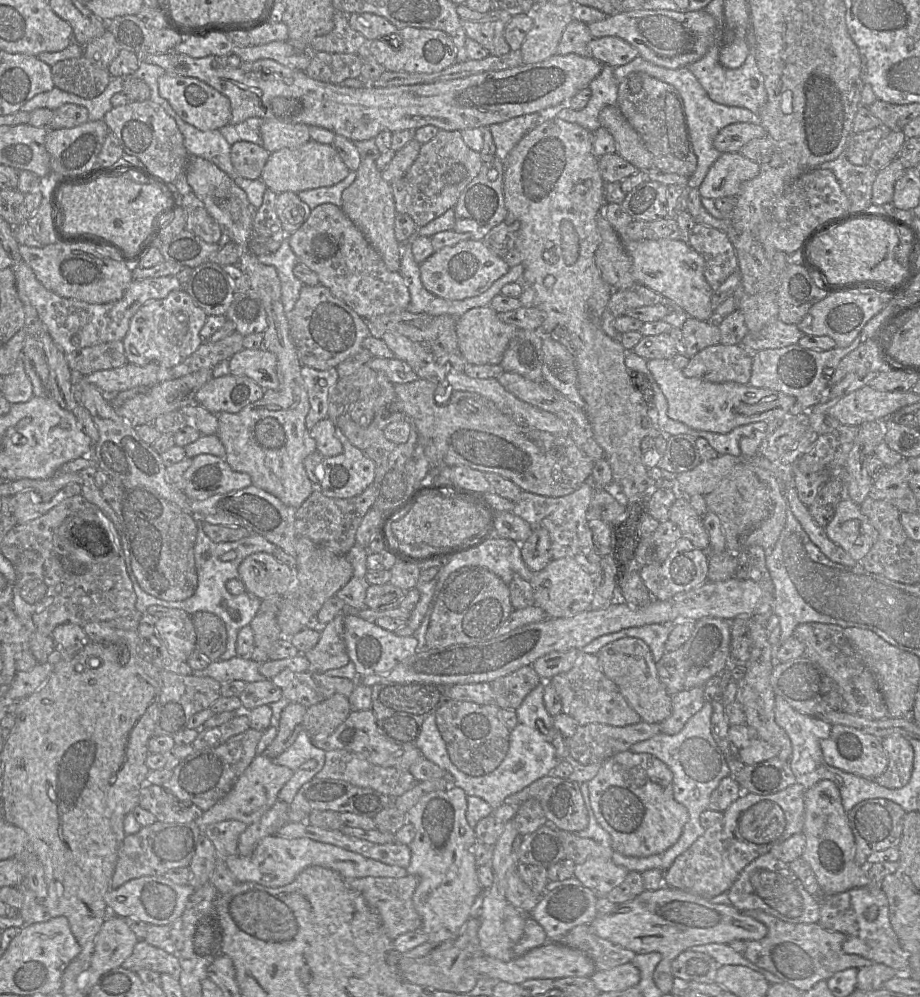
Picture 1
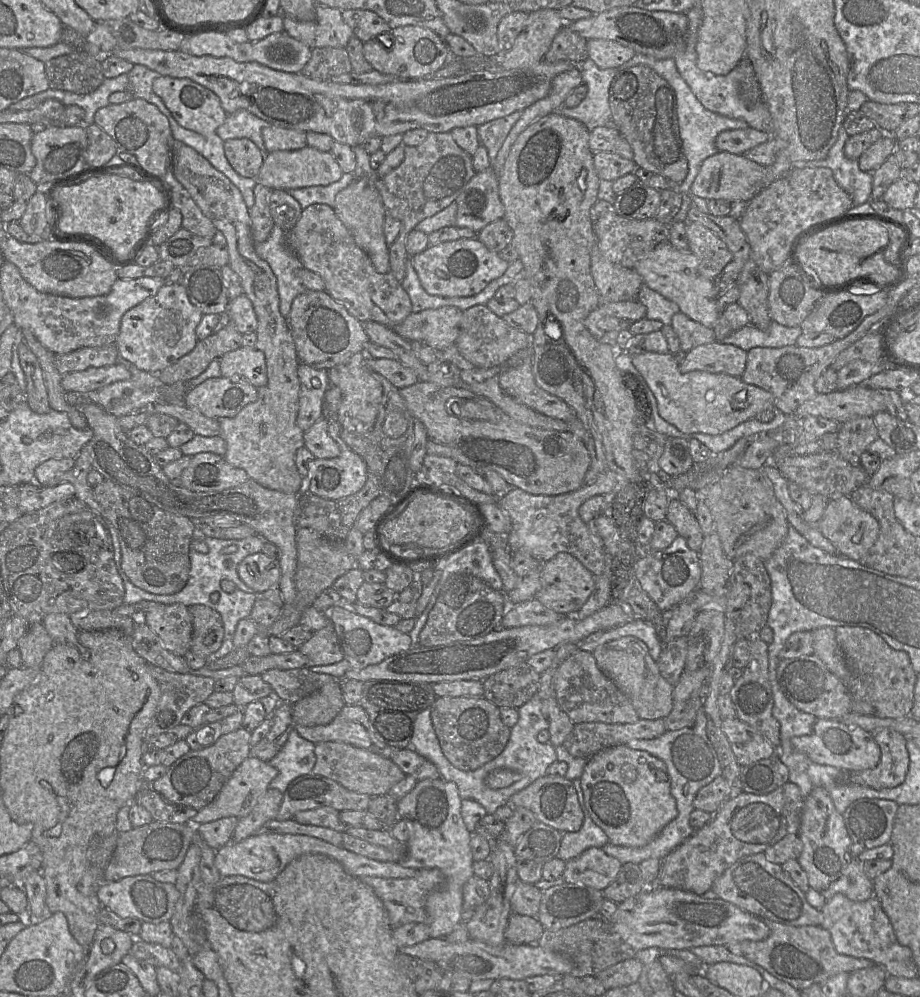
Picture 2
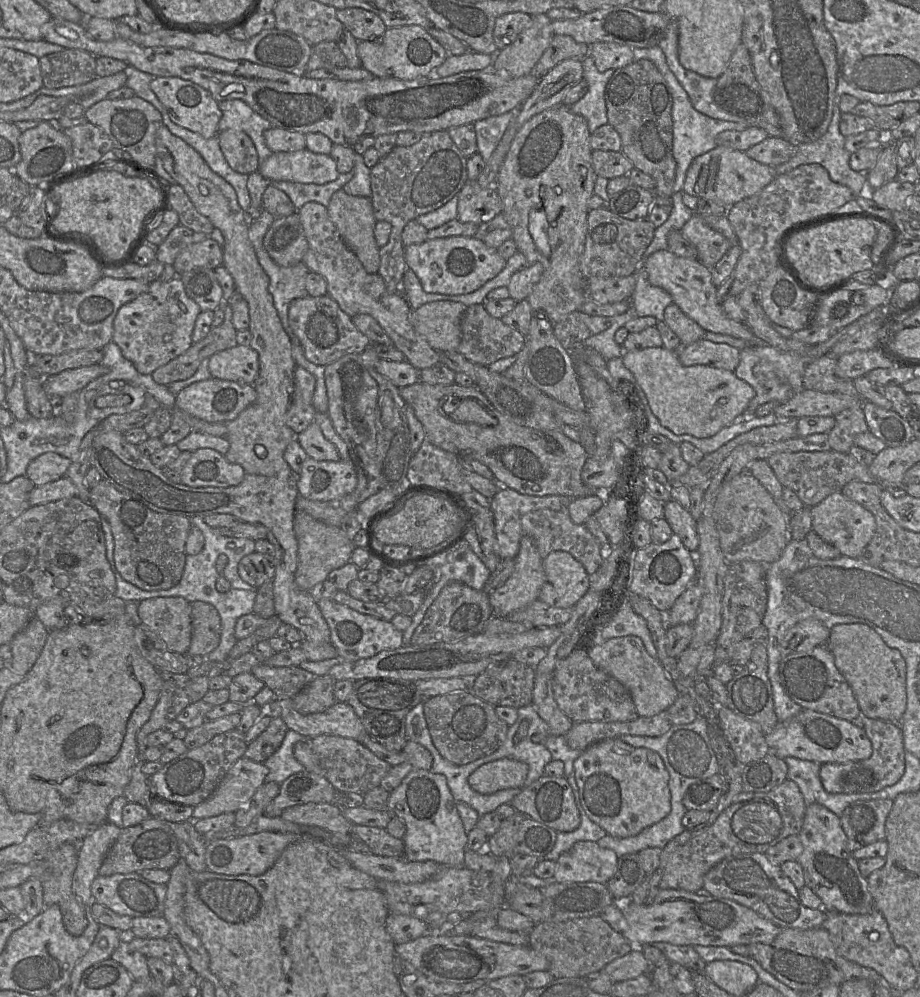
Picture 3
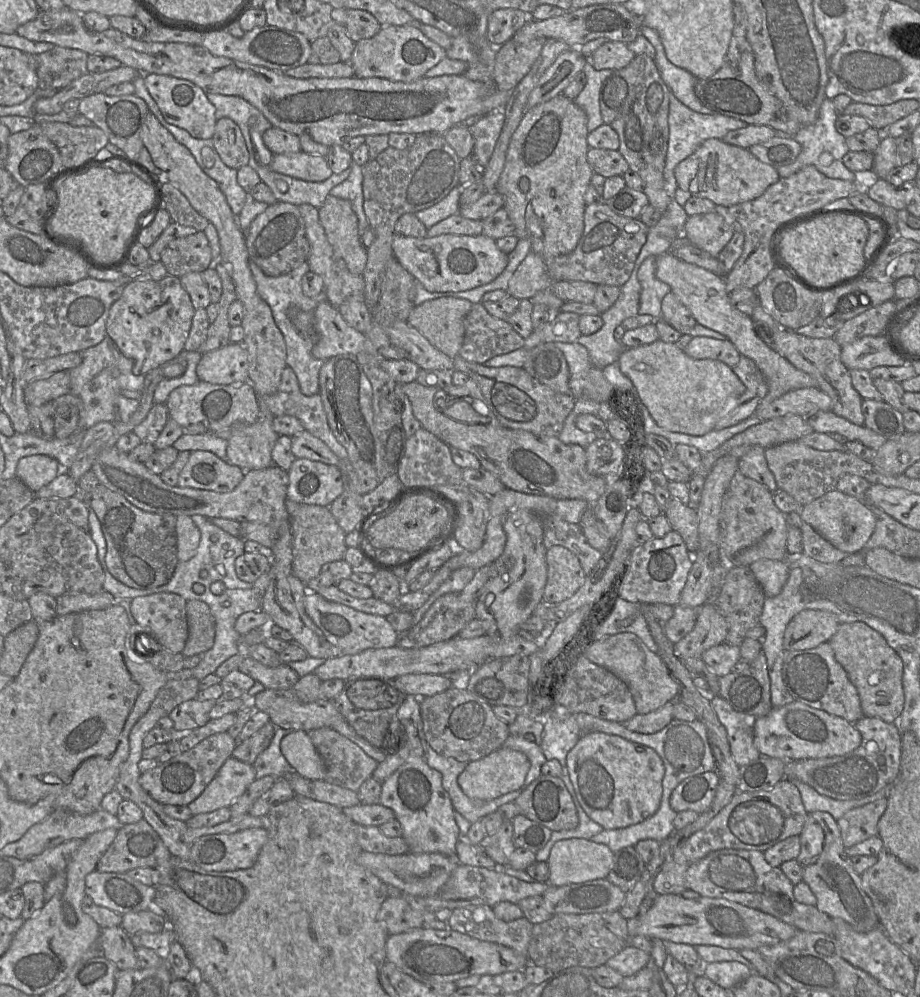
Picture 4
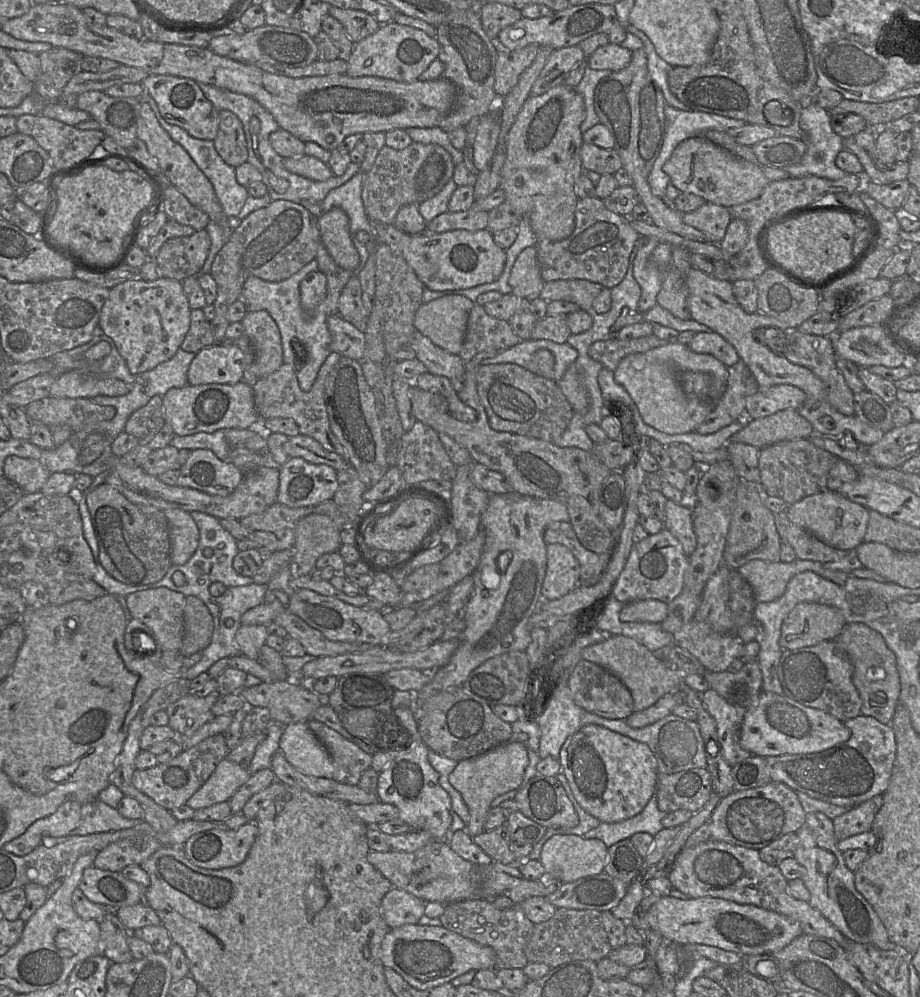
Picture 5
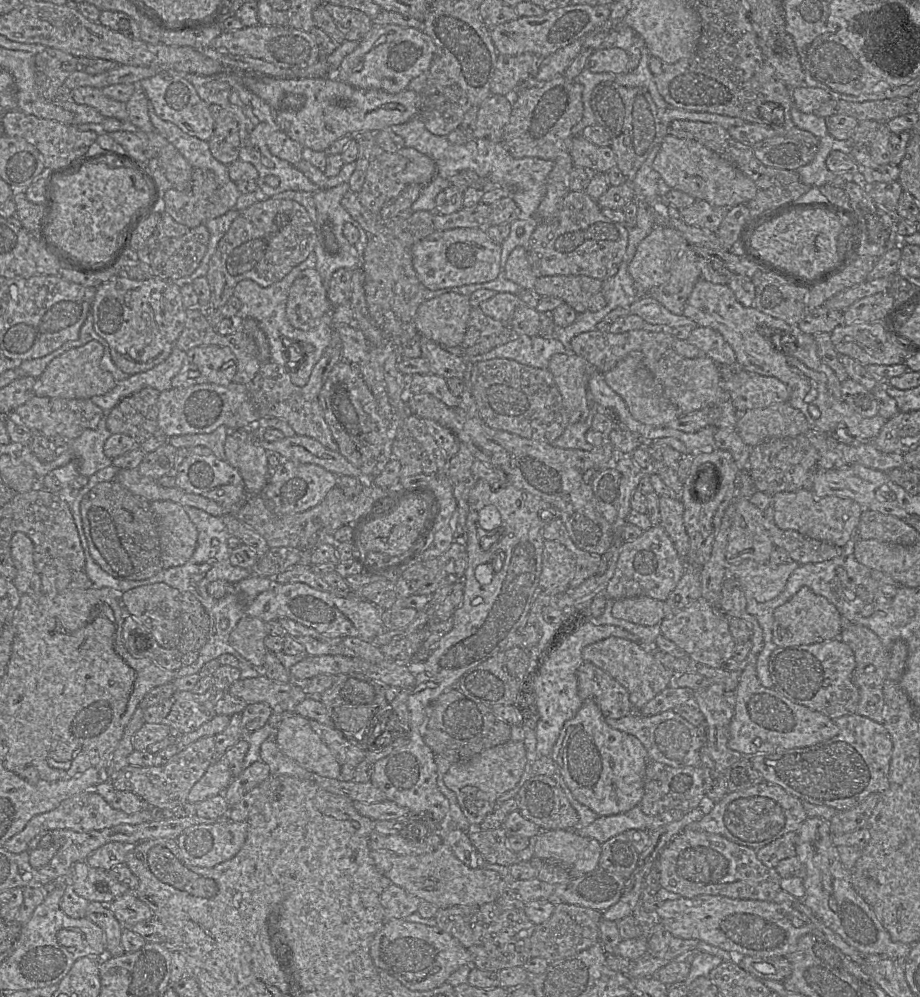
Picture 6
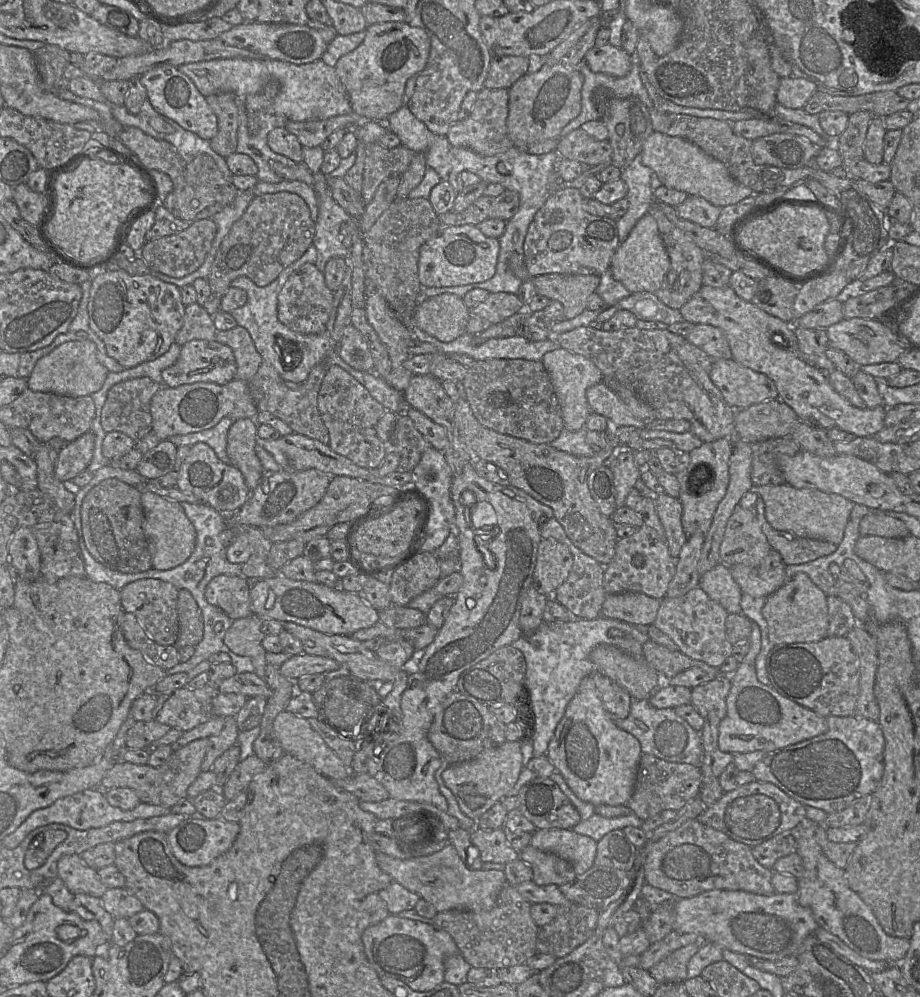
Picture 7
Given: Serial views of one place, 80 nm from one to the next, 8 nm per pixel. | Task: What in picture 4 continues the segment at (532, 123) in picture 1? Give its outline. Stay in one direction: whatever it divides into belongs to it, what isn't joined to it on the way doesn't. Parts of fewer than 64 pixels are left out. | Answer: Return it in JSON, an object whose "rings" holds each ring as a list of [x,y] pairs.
{"rings":[[[501,109],[478,117],[469,124],[474,139],[472,155],[480,168],[484,168],[488,164],[504,121],[505,114]]]}

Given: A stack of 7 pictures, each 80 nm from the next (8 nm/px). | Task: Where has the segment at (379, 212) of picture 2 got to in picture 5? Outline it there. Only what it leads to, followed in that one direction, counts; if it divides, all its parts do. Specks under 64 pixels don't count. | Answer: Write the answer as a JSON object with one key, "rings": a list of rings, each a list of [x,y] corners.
{"rings":[[[339,207],[323,212],[317,218],[321,242],[336,264],[344,270],[355,272],[360,264],[360,256],[350,234],[347,214]]]}

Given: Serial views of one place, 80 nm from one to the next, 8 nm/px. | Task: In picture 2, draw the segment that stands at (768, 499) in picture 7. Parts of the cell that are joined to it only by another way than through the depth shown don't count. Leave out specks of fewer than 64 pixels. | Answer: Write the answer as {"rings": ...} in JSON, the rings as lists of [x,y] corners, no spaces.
{"rings":[[[845,495],[829,500],[818,529],[834,544],[839,555],[855,561],[859,561],[868,552],[879,535],[878,521]]]}

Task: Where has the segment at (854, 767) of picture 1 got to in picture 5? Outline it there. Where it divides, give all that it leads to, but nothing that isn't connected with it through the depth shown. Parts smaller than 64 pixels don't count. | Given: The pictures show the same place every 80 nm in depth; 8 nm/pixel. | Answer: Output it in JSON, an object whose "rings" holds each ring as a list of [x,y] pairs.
{"rings":[[[762,691],[756,704],[745,712],[740,729],[740,745],[761,757],[785,754],[809,754],[846,742],[850,730],[833,715],[804,706],[784,695]]]}

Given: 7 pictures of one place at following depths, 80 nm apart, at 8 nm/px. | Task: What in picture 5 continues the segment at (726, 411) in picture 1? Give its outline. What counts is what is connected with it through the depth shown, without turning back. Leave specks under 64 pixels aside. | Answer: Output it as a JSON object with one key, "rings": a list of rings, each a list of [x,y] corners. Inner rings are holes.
{"rings":[[[669,342],[647,352],[623,358],[614,370],[614,379],[631,396],[646,424],[667,434],[683,434],[696,432],[725,392],[728,368],[710,354],[696,353],[689,346]],[[684,370],[704,372],[713,377],[707,398],[699,398],[684,392],[676,375],[677,371]]]}

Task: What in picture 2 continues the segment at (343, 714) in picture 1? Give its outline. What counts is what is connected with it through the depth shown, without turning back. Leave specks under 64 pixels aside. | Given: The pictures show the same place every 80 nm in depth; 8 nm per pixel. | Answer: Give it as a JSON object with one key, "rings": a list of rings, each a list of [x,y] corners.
{"rings":[[[332,681],[292,704],[293,721],[295,726],[326,725],[335,719],[345,705],[340,682]]]}

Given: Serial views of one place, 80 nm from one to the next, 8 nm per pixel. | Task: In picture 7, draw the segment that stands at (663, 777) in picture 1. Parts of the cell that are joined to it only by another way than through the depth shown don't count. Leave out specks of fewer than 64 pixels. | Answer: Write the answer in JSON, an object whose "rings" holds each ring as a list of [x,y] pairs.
{"rings":[[[586,676],[567,705],[549,742],[546,755],[578,798],[594,806],[601,804],[618,806],[627,805],[634,792],[642,750],[636,737],[616,726],[603,706],[592,676]]]}

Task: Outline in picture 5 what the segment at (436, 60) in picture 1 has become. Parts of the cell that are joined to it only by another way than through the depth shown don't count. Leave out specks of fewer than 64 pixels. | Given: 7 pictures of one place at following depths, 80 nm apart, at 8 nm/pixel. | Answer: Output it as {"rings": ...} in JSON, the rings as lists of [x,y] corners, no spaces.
{"rings":[[[395,22],[380,25],[379,29],[354,44],[347,58],[346,75],[350,77],[375,76],[397,82],[411,83],[438,57],[439,43],[425,32]]]}

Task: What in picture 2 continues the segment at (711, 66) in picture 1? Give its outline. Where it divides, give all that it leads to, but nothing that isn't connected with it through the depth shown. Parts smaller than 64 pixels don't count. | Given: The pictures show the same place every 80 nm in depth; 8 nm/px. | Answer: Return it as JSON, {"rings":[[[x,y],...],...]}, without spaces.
{"rings":[[[691,43],[686,44],[673,60],[681,77],[702,105],[717,114],[745,121],[749,127],[772,133],[772,118],[764,99],[760,83],[752,62],[744,57],[739,64],[726,75],[705,73],[696,64],[696,53]]]}

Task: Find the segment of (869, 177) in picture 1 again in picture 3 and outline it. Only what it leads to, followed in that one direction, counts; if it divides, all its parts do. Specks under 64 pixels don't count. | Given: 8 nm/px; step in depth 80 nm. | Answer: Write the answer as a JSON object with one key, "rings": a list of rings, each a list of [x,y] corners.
{"rings":[[[836,103],[826,133],[814,142],[795,146],[795,154],[786,163],[776,166],[775,174],[788,173],[804,164],[820,164],[828,171],[832,181],[851,189],[854,197],[859,196],[867,178],[849,165],[851,153],[845,149],[845,137],[839,130],[840,117],[841,111]]]}

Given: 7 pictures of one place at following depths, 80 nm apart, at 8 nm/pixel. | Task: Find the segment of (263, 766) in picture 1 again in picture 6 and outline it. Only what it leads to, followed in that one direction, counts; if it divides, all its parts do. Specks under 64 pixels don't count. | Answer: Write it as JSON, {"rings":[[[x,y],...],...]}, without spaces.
{"rings":[[[216,761],[192,787],[187,802],[197,804],[208,798],[223,794],[233,779],[234,776],[228,767]]]}

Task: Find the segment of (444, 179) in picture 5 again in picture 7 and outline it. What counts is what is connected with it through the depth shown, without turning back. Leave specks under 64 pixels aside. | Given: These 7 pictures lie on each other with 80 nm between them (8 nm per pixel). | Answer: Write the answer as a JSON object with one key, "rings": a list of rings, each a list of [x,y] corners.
{"rings":[[[378,143],[366,145],[363,185],[360,196],[367,204],[378,186],[387,178],[401,176],[409,167],[415,152],[405,146],[387,149]]]}

